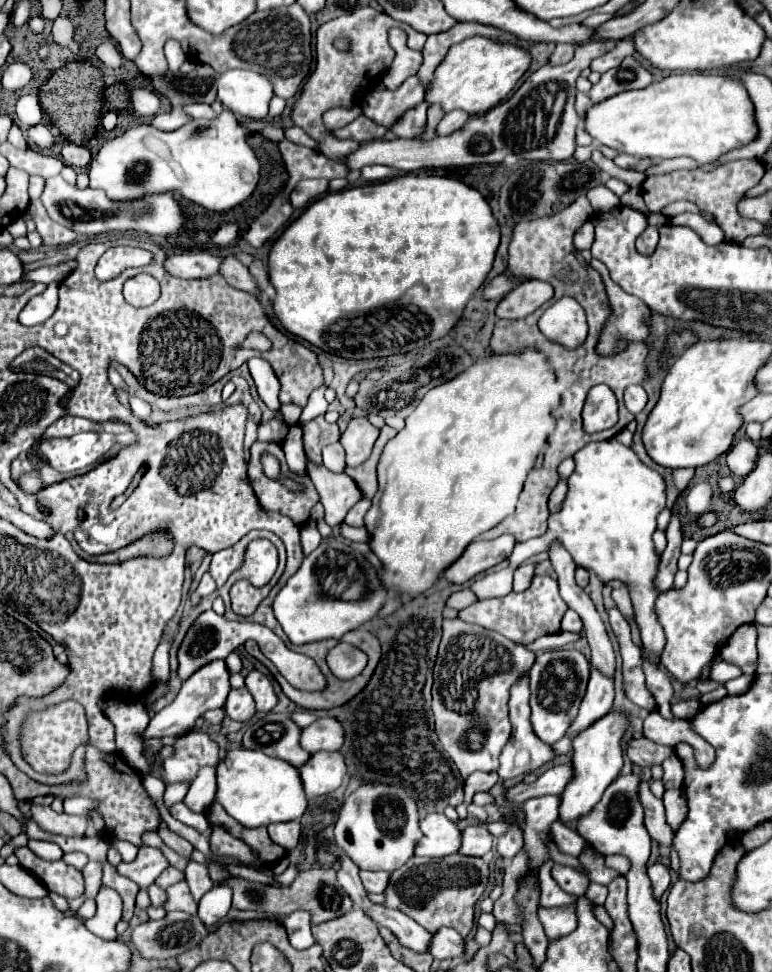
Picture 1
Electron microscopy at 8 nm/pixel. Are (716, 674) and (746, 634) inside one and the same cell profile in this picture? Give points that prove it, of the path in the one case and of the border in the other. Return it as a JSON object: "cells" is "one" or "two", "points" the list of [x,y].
{"cells":"two","points":[[721,659],[725,660],[726,662],[732,663],[733,665],[735,665],[735,667],[740,667],[740,670],[742,670],[743,673]]}

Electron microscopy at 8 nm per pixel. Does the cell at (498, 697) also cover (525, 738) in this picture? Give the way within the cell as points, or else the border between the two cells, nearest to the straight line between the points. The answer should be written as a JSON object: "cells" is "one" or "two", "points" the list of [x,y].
{"cells":"two","points":[[497,771],[499,770],[500,756],[511,736],[508,706],[509,695],[512,686],[523,675],[529,675]]}

